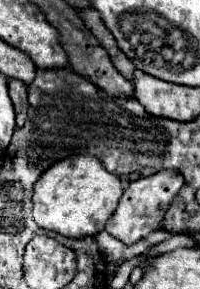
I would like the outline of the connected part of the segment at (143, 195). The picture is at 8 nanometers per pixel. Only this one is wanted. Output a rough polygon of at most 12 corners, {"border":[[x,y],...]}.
{"border":[[158,171],[130,183],[106,225],[136,243],[156,229],[184,185]]}

